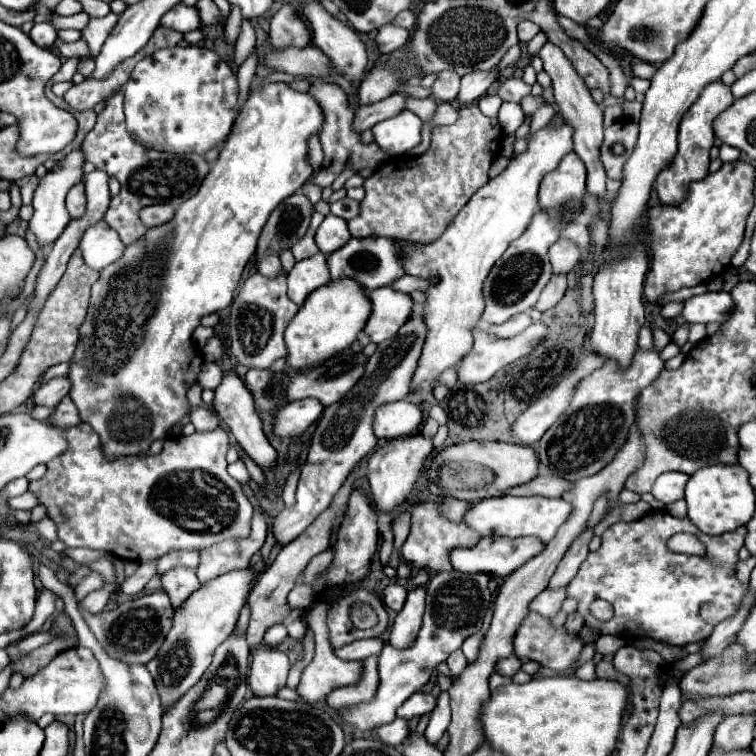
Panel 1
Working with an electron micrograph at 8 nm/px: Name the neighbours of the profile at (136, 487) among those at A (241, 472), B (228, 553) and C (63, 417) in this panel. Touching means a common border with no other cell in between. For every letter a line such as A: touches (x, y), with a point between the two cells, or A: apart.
A: touches (232, 476)
B: touches (250, 522)
C: touches (73, 425)

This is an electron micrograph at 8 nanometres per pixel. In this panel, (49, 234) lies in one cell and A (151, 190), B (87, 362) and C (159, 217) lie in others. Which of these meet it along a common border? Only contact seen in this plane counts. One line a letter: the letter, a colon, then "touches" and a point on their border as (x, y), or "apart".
A: touches (84, 153)
B: apart
C: apart

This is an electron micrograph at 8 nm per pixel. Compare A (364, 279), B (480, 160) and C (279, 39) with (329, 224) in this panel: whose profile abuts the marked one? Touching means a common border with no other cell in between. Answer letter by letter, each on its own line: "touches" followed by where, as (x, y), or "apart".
A: touches (339, 247)
B: touches (348, 229)
C: apart

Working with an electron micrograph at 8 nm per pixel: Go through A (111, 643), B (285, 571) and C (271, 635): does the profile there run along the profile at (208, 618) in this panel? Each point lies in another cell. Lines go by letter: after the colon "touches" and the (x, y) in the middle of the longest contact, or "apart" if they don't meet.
A: touches (164, 638)
B: touches (251, 589)
C: apart

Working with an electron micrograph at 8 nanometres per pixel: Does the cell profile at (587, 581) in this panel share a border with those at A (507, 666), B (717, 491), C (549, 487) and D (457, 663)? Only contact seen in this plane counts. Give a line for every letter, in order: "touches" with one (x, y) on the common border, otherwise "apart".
A: apart
B: touches (696, 526)
C: apart
D: apart

